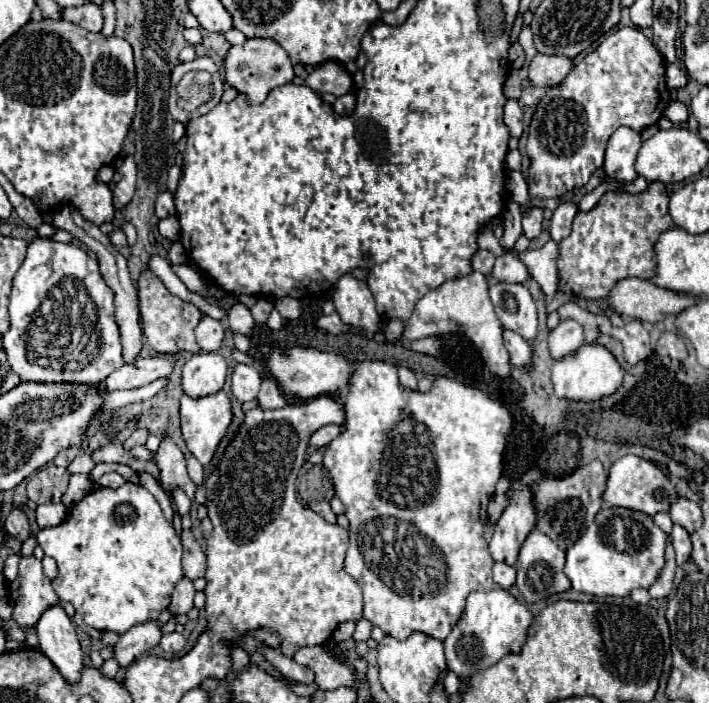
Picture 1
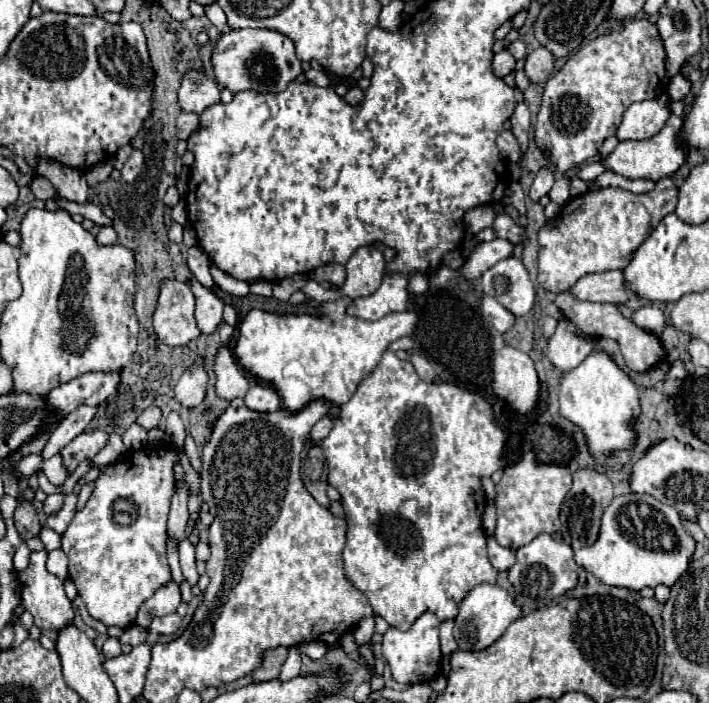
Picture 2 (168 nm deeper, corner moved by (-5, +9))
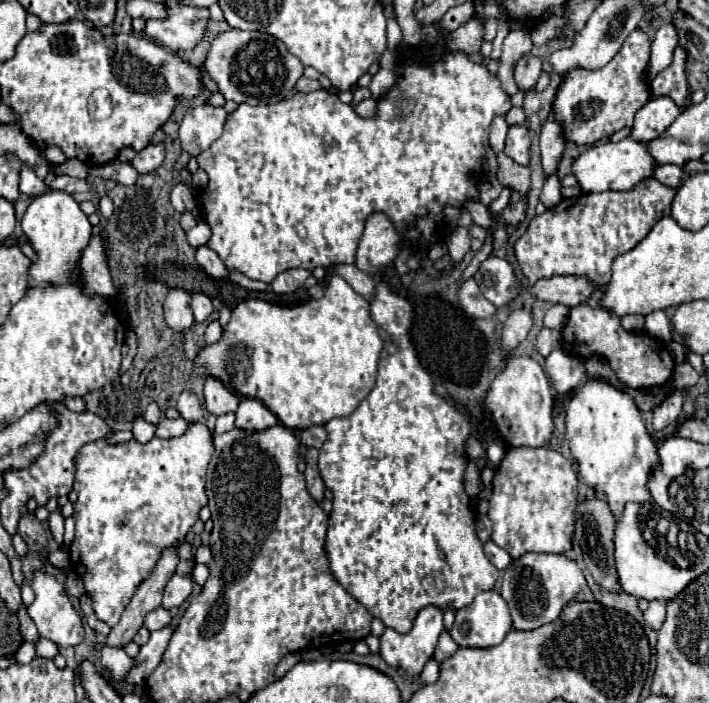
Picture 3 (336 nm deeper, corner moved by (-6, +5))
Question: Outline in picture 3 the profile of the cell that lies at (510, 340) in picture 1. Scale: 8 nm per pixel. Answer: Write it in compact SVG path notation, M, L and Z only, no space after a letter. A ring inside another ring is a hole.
M467 279L459 291L457 291L457 299L459 299L459 305L471 315L471 317L481 317L481 319L487 319L491 315L495 315L495 307L481 295L477 283L473 279Z

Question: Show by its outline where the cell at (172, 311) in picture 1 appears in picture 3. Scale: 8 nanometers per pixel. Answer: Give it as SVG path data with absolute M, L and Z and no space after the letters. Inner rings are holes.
M181 287L169 289L163 307L165 307L165 321L171 329L187 331L193 325L195 319L189 307L189 301L191 301L191 295L185 289Z

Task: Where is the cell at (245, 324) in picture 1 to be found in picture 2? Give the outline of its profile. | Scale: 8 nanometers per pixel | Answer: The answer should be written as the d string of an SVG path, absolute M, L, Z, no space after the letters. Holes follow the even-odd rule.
M216 265L210 267L210 273L212 273L212 277L214 277L214 283L216 283L222 291L226 291L226 293L230 293L230 295L234 295L234 297L246 297L246 295L250 295L250 285L248 285L246 281L238 281L238 279L230 277L228 273L220 271Z

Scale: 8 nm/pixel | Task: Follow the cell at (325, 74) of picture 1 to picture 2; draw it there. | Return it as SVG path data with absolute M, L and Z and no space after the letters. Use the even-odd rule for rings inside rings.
M310 69L306 71L306 81L314 83L314 85L320 85L320 87L328 87L332 83L330 75L326 71L320 71L320 69Z

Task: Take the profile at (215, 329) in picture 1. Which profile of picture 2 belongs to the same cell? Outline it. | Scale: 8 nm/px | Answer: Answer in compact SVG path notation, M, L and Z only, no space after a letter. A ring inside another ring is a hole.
M194 277L190 279L190 289L196 295L196 323L200 333L212 335L218 331L222 323L222 313L224 313L224 303L208 289L204 289Z

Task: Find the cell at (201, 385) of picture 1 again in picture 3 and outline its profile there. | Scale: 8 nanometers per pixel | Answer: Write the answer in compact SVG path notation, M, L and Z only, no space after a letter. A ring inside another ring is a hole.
M183 391L179 401L177 401L177 411L181 413L181 417L187 421L187 423L197 423L201 421L203 417L203 407L201 407L201 401L197 399L195 393L191 391Z

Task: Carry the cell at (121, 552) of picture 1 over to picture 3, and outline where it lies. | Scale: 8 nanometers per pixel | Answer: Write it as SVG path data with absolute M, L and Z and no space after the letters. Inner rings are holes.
M191 423L181 437L159 439L153 437L147 443L135 439L127 443L111 445L107 437L95 443L85 443L75 457L75 483L77 491L75 507L75 541L69 549L73 571L85 581L87 595L93 599L95 615L107 625L119 623L121 613L159 561L167 547L181 545L185 535L199 519L201 507L207 505L205 495L205 473L215 451L213 433L203 423Z

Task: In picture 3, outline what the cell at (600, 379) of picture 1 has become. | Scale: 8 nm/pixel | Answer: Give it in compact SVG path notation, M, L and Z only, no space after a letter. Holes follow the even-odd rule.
M587 379L581 391L577 391L567 405L567 439L571 445L571 453L579 465L579 475L583 477L583 483L605 495L605 501L609 503L615 519L621 517L625 503L647 503L651 499L651 493L647 491L647 479L651 471L659 465L657 445L647 433L645 423L641 421L641 411L627 393L617 391L601 379Z

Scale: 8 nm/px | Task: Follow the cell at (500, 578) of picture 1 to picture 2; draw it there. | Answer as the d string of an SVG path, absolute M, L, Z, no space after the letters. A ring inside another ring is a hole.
M488 537L488 557L490 557L490 563L498 571L508 571L516 563L514 551L506 549L506 547L500 547L494 537Z

